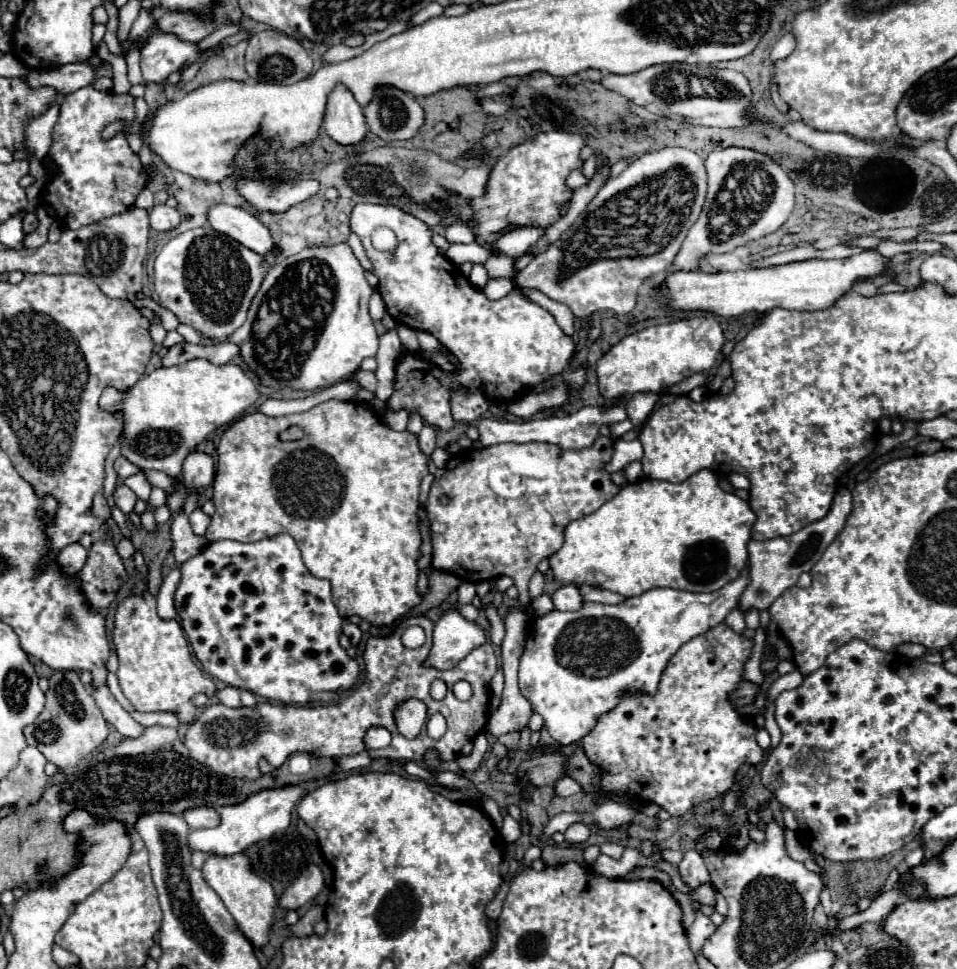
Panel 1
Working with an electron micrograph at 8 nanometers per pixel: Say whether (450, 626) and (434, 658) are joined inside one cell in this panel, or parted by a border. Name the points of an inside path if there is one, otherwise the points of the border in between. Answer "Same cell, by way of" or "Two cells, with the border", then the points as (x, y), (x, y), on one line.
Same cell, by way of (441, 643)

